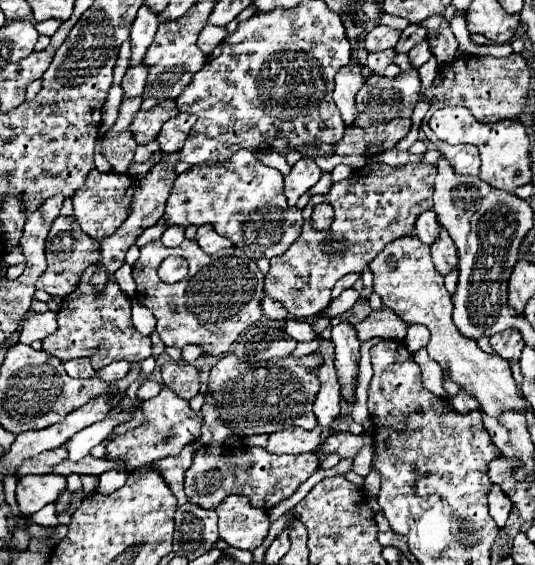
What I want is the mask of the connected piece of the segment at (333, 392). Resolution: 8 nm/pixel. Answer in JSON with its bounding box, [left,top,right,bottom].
[313,341,339,427]

